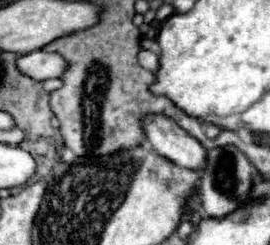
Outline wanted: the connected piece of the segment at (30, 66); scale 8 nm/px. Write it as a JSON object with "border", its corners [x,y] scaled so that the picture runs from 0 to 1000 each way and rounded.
{"border":[[[119,208],[67,241],[67,282],[133,331],[222,314],[222,306],[237,306],[244,273],[252,273],[252,257],[230,224],[178,216],[178,208]]]}

